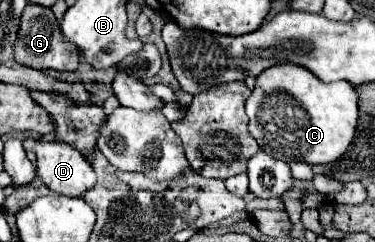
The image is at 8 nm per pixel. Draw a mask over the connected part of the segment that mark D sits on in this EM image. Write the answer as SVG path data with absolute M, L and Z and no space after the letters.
M30 136L24 142L26 150L36 150L36 170L40 180L56 194L62 196L70 196L70 198L82 198L86 194L86 190L90 190L96 182L96 174L90 166L90 162L72 146L66 146L62 142L38 142L34 136Z

